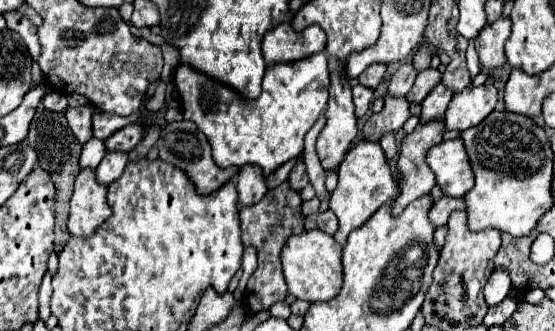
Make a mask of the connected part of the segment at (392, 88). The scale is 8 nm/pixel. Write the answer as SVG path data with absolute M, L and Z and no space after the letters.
M410 63L402 65L390 79L390 85L388 85L388 91L386 95L392 95L392 97L404 97L408 93L408 89L412 87L416 79L416 71L412 69Z

